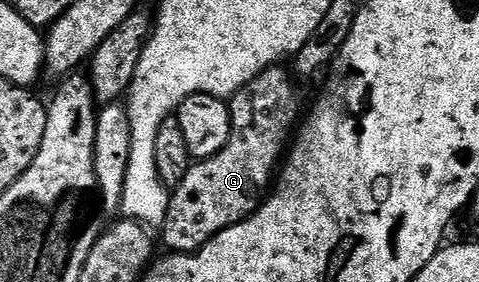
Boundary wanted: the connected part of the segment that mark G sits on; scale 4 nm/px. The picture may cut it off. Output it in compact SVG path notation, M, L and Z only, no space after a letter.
M283 67L267 69L230 97L231 130L225 147L208 161L195 161L191 170L185 175L185 179L181 179L181 183L174 186L167 202L167 214L163 220L161 232L163 232L163 241L171 248L168 250L172 254L196 253L202 245L212 241L220 231L241 223L259 208L260 198L268 192L276 176L277 166L292 140L292 130L296 128L300 120L299 97L295 94L294 83L291 82L292 74L288 73L283 70Z

